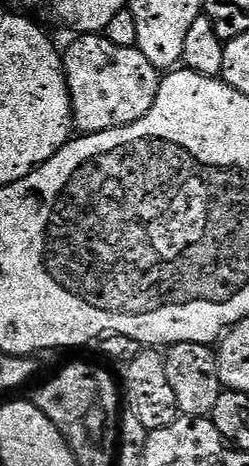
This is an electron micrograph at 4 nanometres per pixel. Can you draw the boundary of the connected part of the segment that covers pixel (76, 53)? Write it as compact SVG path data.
M78 35L62 53L62 69L70 92L70 106L79 134L103 133L136 123L152 107L158 94L160 71L138 48L116 47L105 35Z

